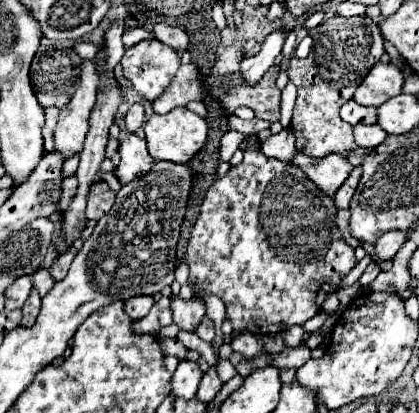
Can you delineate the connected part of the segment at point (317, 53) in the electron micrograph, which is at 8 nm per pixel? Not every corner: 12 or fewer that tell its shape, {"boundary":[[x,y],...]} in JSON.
{"boundary":[[327,19],[297,85],[297,151],[361,165],[339,109],[381,59],[371,19]]}

